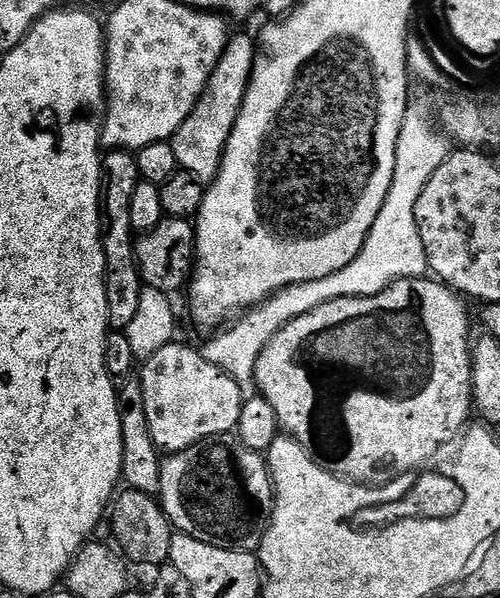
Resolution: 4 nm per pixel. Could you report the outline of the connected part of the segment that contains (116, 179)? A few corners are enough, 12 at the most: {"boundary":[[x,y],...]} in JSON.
{"boundary":[[138,158],[102,159],[102,250],[110,329],[125,331],[144,288],[128,203]]}

